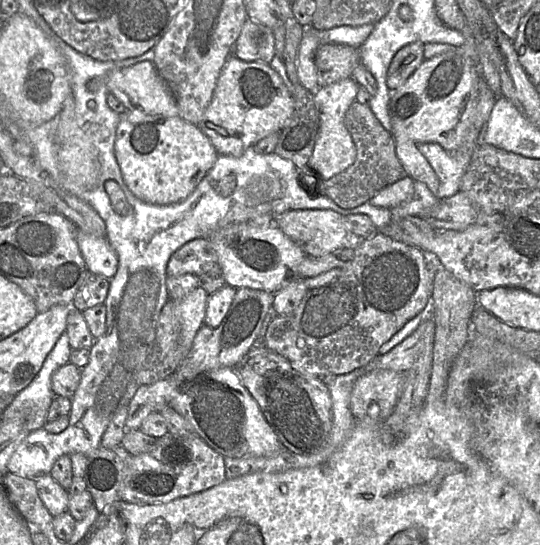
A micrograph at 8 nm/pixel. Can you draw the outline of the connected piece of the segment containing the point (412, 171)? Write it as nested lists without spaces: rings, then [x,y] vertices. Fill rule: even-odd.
[[[392,128],[392,134],[396,145],[396,154],[400,160],[407,176],[410,176],[415,181],[421,181],[427,185],[431,193],[436,197],[436,193],[439,187],[439,180],[433,171],[428,161],[422,156],[417,148],[417,144],[409,140],[409,138],[403,133],[394,133]]]

